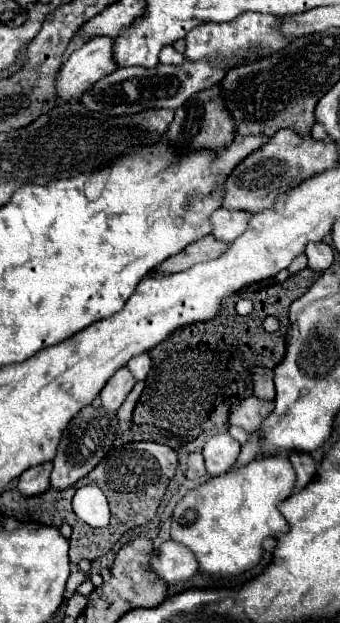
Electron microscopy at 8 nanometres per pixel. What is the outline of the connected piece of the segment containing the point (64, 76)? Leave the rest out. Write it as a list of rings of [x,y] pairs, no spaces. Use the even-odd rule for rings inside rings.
[[[94,37],[74,51],[56,73],[56,97],[80,99],[98,79],[116,71],[112,61],[112,37]]]

